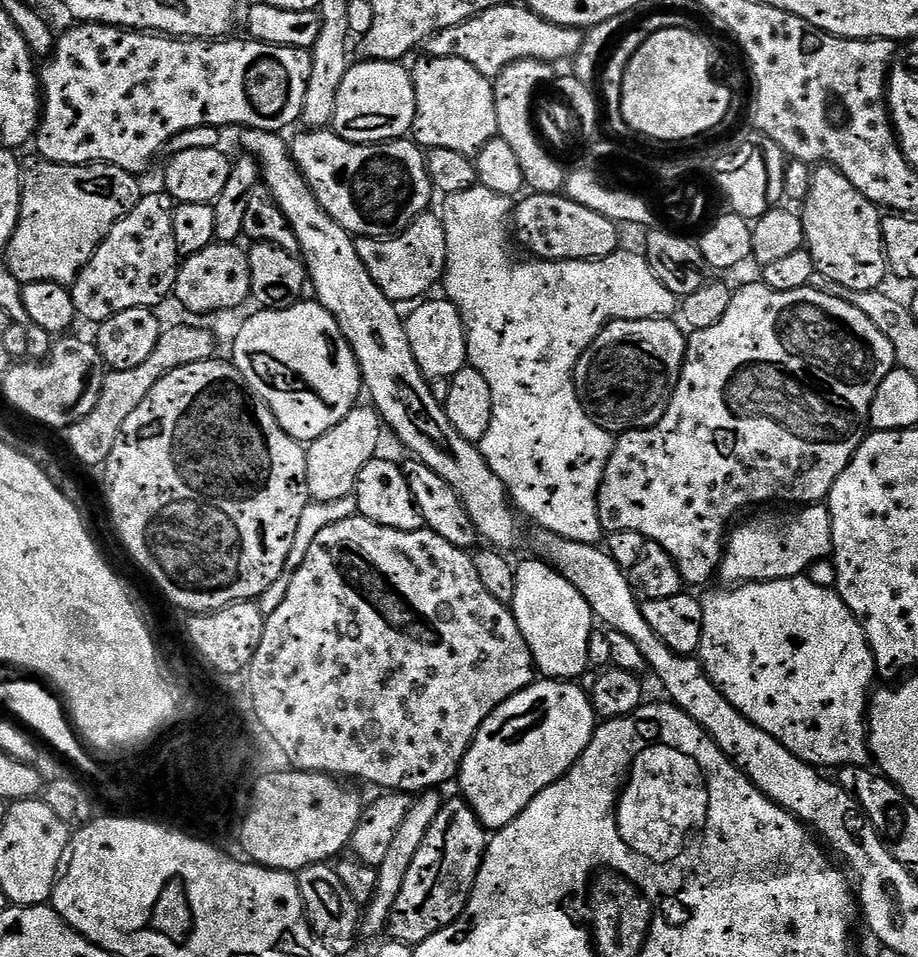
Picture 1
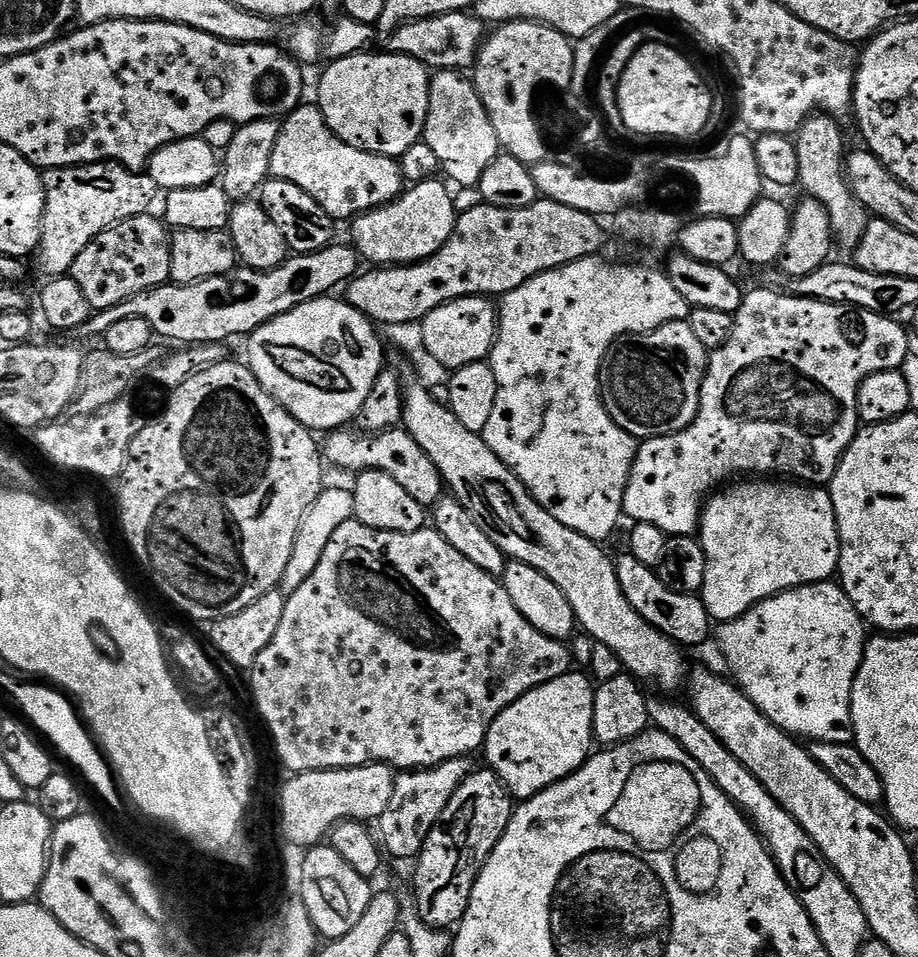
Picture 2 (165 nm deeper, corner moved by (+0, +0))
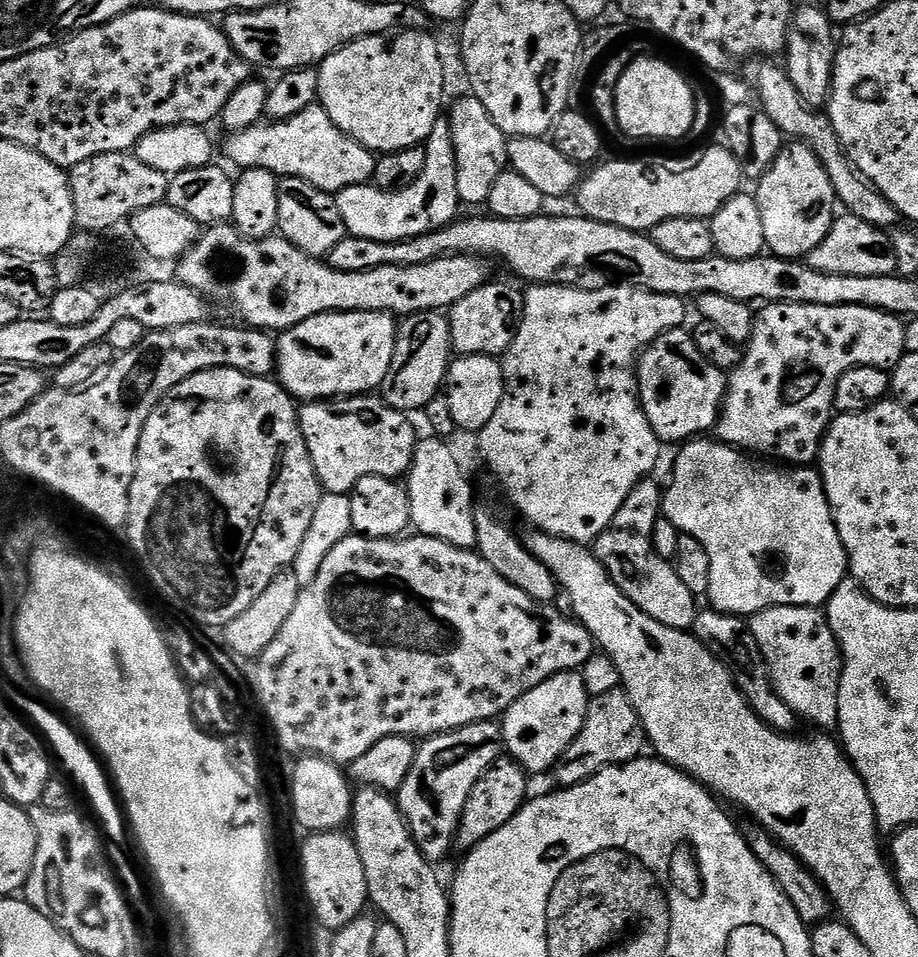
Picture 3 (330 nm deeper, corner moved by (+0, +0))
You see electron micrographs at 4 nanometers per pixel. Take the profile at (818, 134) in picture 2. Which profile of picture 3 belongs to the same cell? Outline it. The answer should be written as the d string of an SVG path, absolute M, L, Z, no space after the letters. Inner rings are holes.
M797 7L792 13L792 24L788 27L788 46L786 49L786 67L790 82L794 82L794 90L798 90L798 98L806 102L813 110L820 110L832 97L832 71L836 65L838 36L832 33L833 21L828 19L823 8Z

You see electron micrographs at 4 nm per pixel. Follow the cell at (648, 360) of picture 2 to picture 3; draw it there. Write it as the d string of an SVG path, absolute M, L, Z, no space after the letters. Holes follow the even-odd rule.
M678 327L663 332L640 353L635 369L640 404L661 442L668 443L669 440L679 445L703 437L715 429L716 421L720 419L720 409L724 407L728 381L722 370L710 366L710 362L698 354L691 331Z

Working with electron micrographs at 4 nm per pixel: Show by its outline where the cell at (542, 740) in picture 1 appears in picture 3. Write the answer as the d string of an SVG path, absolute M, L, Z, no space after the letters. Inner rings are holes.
M576 670L560 672L522 694L522 698L515 700L502 717L507 755L529 774L551 773L568 753L574 738L578 738L588 713L589 699L586 686Z

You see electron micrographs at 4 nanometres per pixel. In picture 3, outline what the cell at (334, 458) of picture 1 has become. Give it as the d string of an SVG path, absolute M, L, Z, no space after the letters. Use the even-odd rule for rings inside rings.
M443 311L419 312L407 317L399 325L396 349L382 385L384 403L399 412L419 413L434 397L441 395L453 356L450 322Z

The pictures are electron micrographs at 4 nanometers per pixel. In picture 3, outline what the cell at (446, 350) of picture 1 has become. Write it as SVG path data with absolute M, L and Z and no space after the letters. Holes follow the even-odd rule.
M489 282L466 294L447 313L450 322L450 338L453 353L462 356L503 357L514 342L520 329L520 320L524 316L524 292L512 284Z

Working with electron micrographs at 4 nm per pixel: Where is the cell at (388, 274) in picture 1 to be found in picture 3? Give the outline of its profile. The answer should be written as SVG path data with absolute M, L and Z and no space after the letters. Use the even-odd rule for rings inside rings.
M447 119L437 120L429 134L426 147L424 173L406 190L383 192L371 183L350 186L335 193L338 214L342 214L345 233L358 238L370 238L370 242L402 242L418 238L427 232L437 232L457 219L456 208L461 207L458 198L458 178L454 142Z

